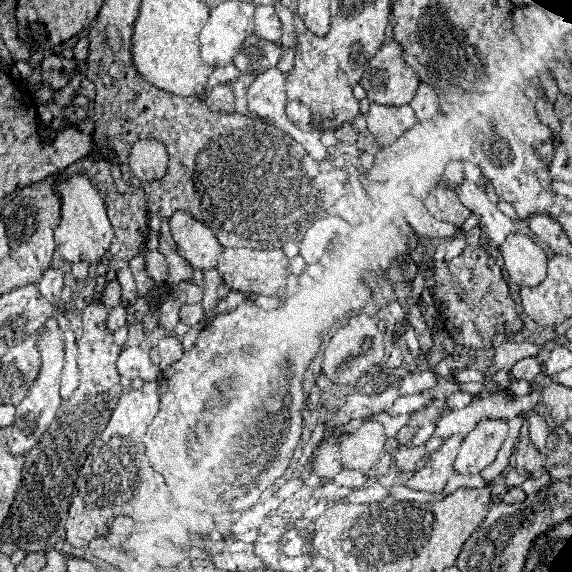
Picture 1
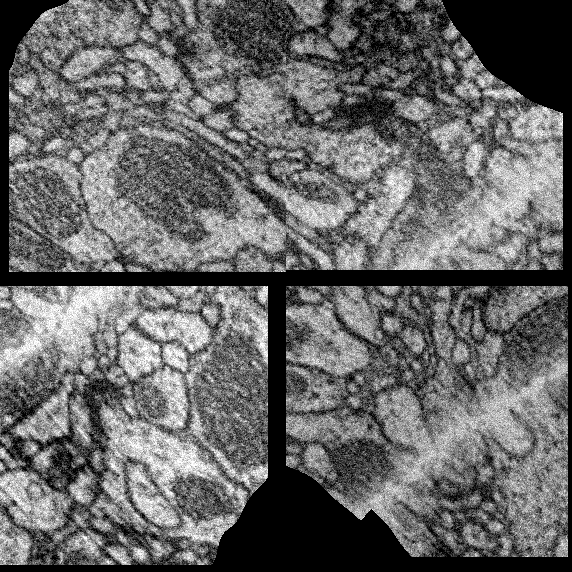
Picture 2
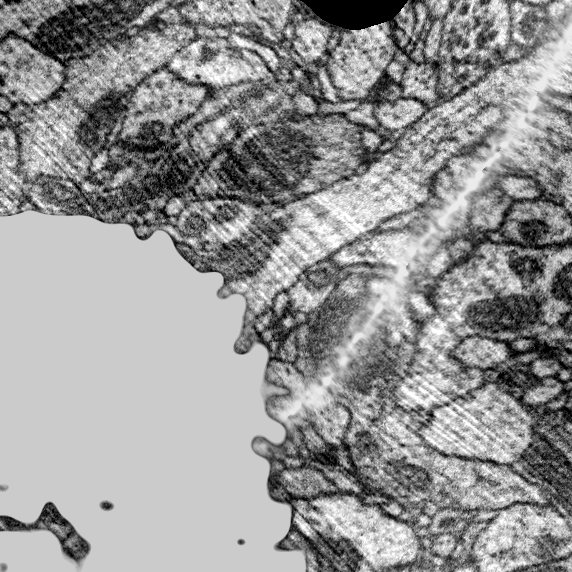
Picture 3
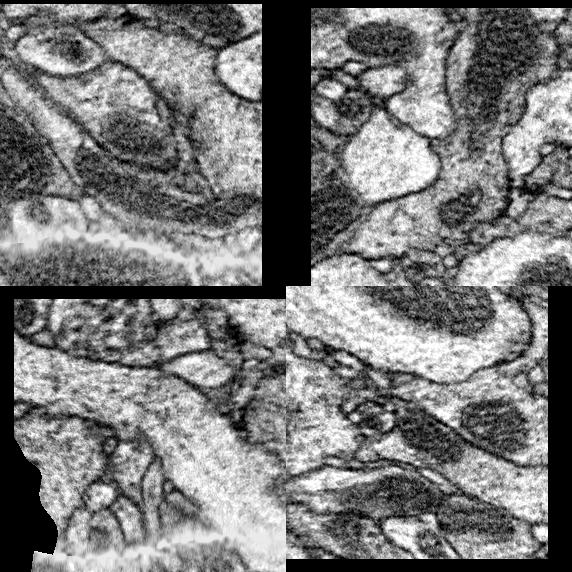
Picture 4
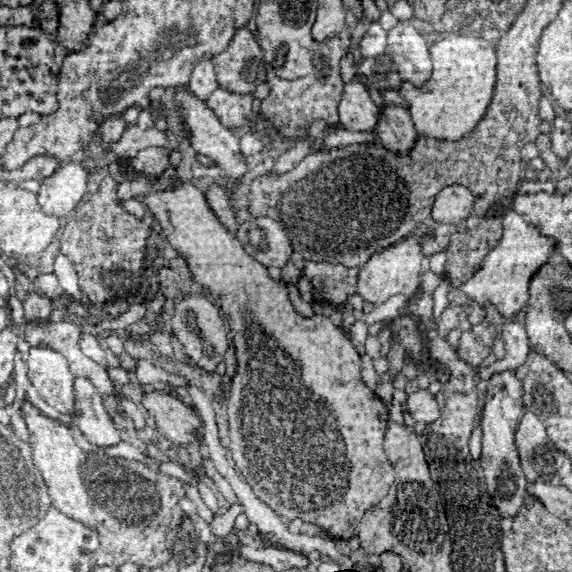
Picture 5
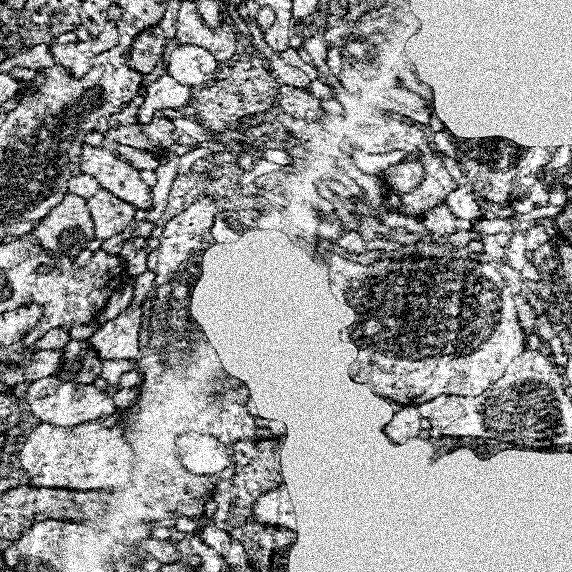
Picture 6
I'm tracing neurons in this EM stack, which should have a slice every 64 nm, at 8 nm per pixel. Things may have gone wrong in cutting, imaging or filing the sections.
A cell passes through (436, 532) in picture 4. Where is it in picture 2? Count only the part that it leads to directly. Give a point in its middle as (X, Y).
(312, 338)

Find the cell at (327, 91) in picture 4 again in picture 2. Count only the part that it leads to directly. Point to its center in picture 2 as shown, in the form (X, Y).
(84, 486)

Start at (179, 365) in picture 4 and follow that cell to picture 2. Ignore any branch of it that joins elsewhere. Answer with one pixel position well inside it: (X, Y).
(511, 174)

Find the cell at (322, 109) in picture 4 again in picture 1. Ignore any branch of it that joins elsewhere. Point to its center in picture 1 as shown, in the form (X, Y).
(228, 24)

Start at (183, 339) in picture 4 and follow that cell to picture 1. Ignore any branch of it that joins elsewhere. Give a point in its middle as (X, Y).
(453, 23)

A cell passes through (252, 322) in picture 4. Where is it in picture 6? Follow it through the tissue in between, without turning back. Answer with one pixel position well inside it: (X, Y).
(190, 31)

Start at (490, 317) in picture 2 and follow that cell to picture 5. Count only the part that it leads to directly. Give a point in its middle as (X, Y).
(333, 283)

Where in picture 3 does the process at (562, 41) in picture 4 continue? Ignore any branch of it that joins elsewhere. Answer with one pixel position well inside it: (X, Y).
(288, 323)

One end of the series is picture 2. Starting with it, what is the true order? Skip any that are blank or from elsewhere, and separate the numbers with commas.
2, 6, 1, 5, 3, 4

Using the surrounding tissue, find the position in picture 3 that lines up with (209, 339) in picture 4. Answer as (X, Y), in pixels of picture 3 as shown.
(400, 89)

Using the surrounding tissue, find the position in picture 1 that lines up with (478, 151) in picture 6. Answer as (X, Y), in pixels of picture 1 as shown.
(365, 522)

